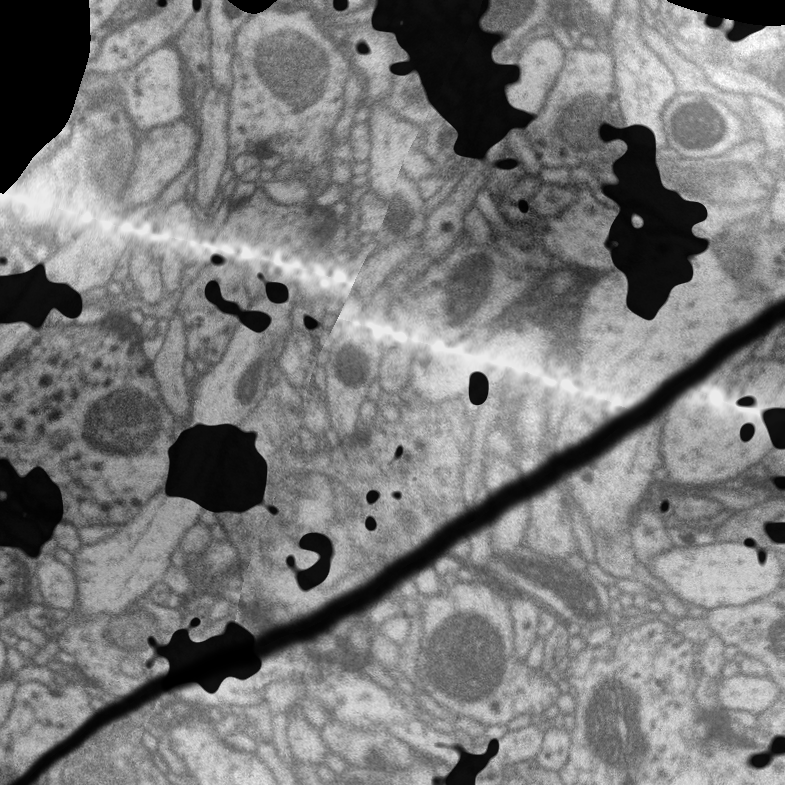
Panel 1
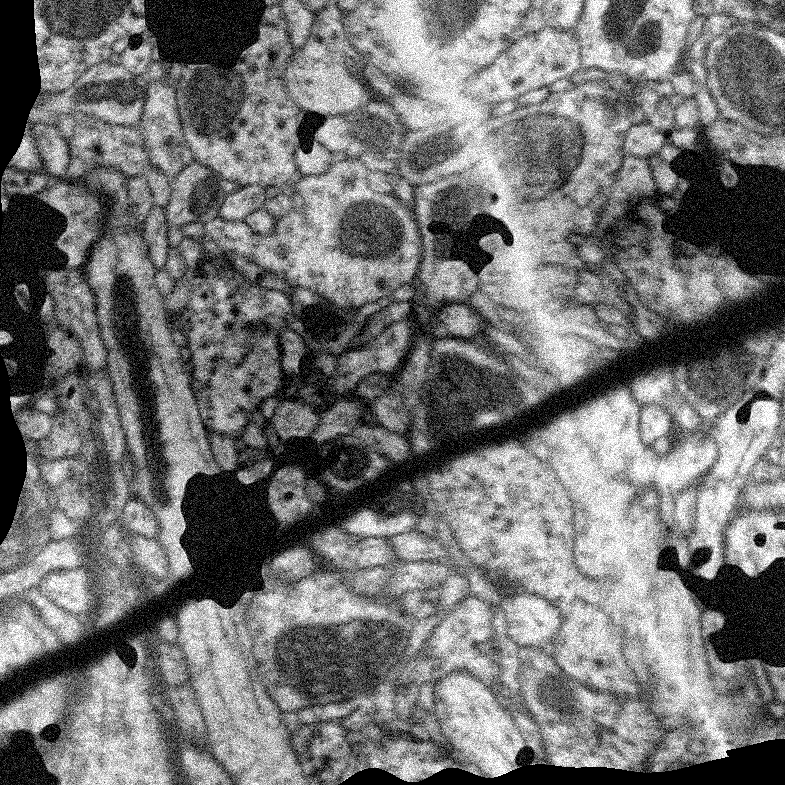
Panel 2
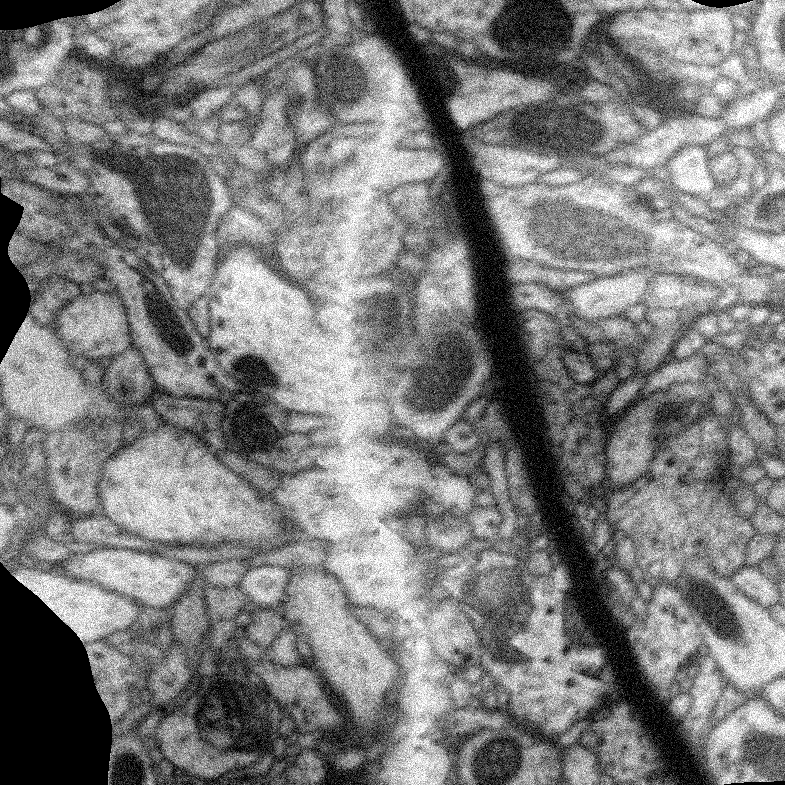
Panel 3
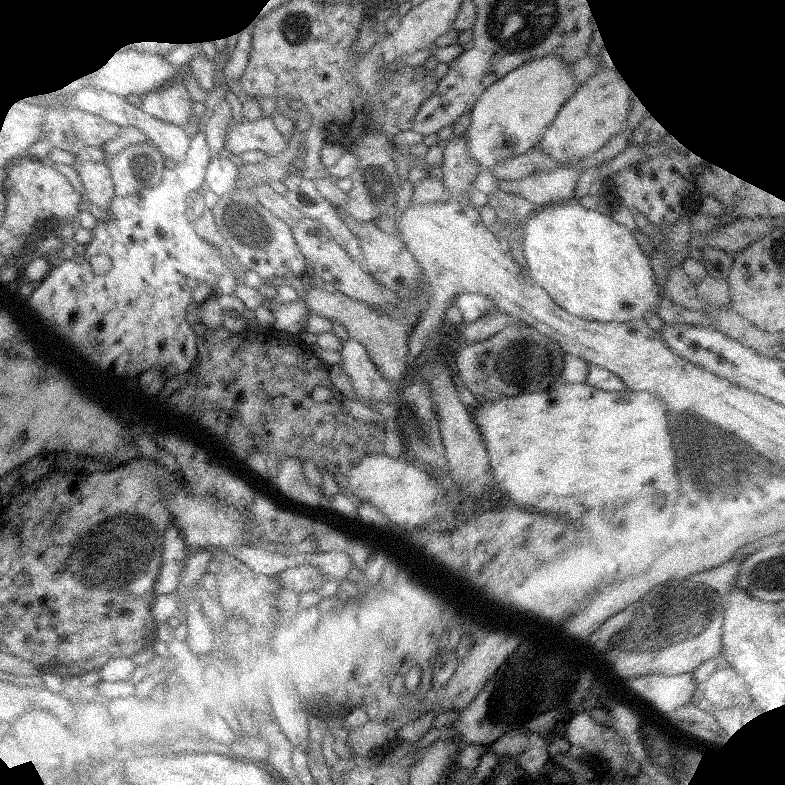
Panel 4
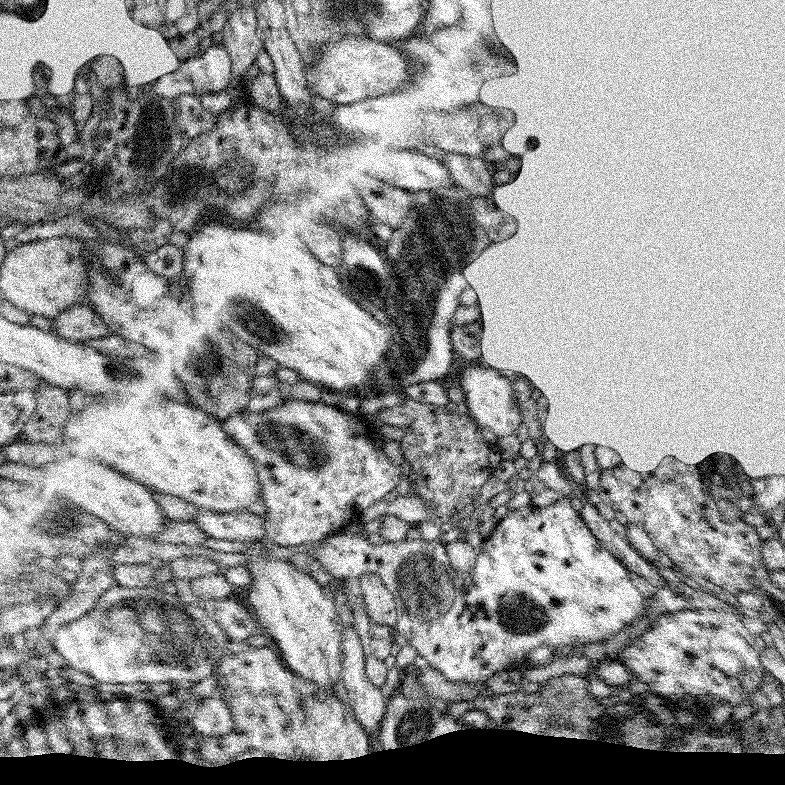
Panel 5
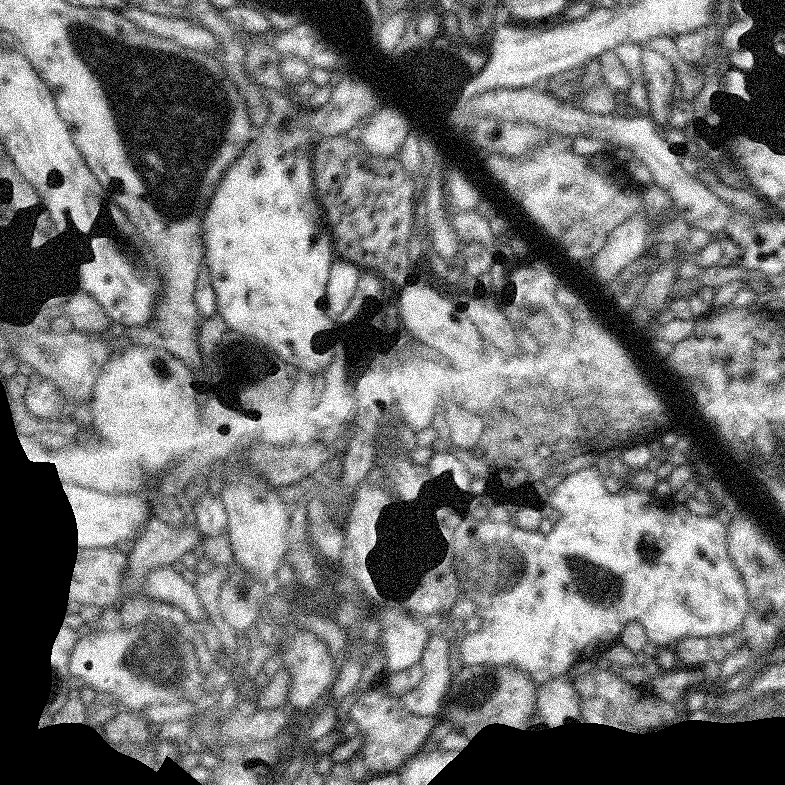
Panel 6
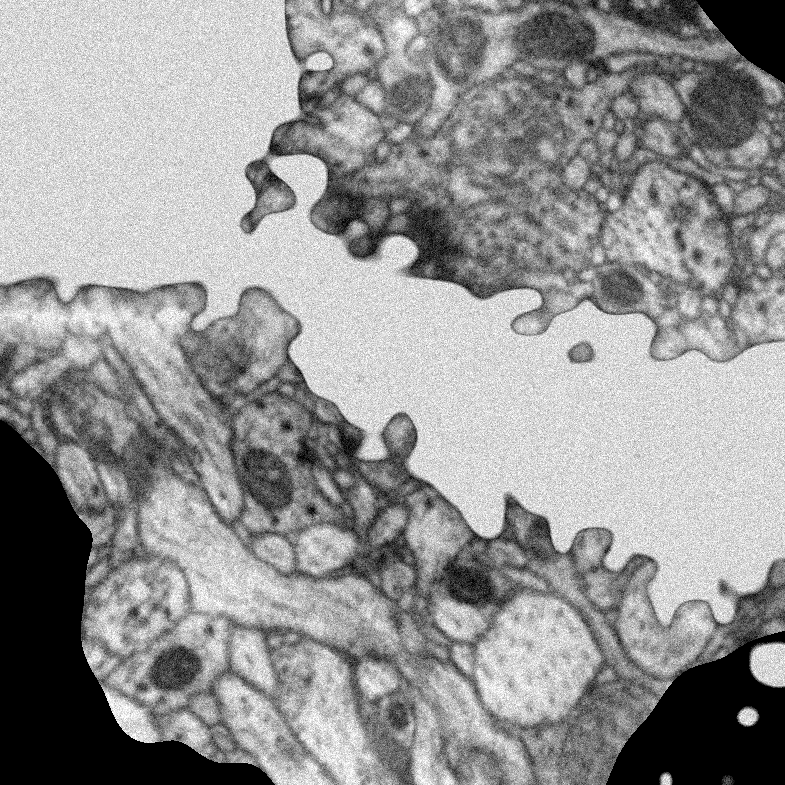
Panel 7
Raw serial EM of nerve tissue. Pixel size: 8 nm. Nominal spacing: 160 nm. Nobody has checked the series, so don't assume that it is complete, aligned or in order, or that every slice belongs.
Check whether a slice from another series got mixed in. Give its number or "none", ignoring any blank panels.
2

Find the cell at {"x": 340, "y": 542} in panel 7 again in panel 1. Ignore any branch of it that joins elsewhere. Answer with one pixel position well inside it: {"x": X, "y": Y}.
{"x": 535, "y": 67}

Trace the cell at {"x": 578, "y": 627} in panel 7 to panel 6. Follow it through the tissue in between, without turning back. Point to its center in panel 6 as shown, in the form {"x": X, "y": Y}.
{"x": 273, "y": 274}

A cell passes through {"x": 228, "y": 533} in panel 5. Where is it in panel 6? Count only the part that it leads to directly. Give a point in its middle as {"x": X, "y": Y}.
{"x": 211, "y": 514}

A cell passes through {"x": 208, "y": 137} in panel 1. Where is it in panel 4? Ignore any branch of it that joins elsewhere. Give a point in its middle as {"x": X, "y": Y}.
{"x": 289, "y": 714}

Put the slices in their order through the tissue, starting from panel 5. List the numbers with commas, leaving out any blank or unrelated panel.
5, 3, 6, 4, 1, 7

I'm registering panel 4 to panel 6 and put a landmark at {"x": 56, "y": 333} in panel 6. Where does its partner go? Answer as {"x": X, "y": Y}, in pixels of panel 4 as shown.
{"x": 697, "y": 270}

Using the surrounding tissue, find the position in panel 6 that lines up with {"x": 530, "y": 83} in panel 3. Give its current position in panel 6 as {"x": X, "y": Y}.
{"x": 537, "y": 49}

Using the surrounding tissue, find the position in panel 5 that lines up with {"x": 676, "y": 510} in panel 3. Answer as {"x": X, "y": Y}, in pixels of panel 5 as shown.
{"x": 679, "y": 495}

